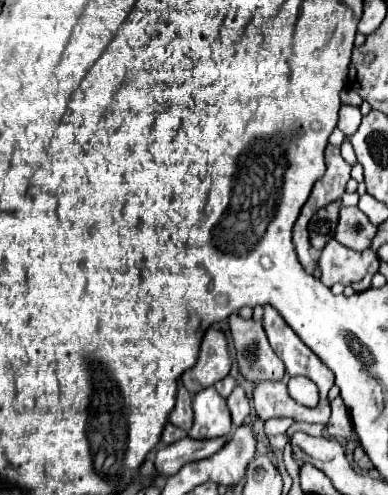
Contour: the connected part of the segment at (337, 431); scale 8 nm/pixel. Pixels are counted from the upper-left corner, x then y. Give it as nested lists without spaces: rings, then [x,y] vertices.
[[[336,397],[332,401],[332,417],[330,417],[330,423],[328,423],[328,433],[332,437],[354,435],[352,423],[350,423],[350,415],[348,415],[348,409],[346,409],[342,397]]]

